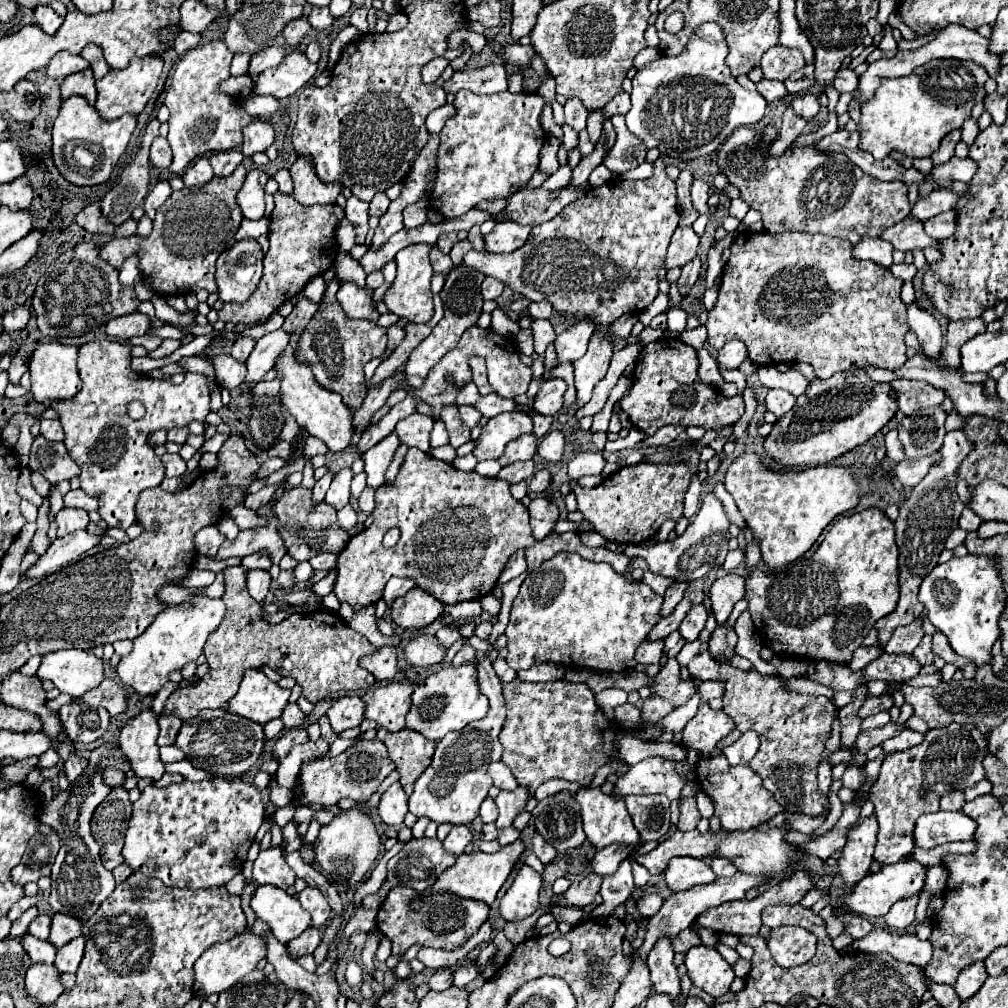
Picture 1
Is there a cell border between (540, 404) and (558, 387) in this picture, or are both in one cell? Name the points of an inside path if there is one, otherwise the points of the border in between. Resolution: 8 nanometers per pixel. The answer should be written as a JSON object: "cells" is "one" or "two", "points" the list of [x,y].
{"cells":"one","points":[[552,396]]}

